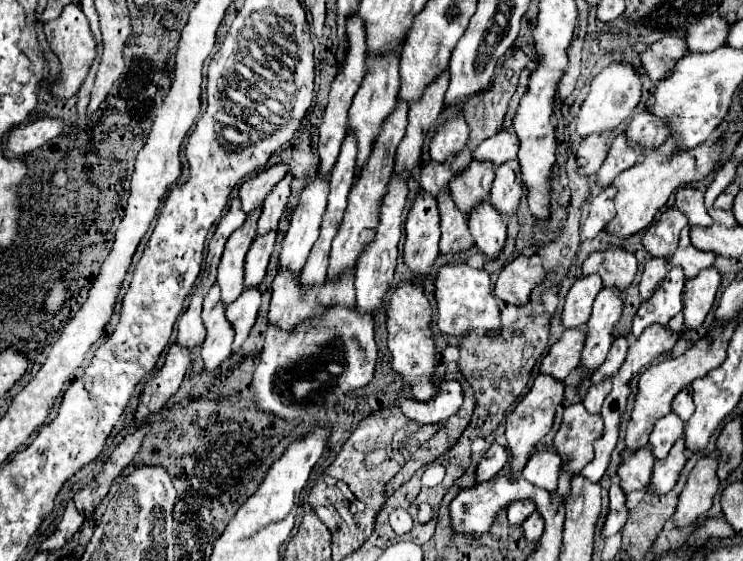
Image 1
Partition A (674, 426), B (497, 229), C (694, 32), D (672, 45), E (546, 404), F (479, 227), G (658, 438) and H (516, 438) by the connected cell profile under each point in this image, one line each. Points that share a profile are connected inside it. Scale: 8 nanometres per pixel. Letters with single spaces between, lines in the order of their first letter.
A G
B F
C
D
E H

